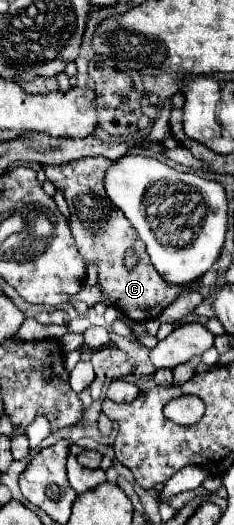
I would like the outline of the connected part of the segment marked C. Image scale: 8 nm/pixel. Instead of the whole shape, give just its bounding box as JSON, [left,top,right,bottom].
[43,157,201,323]

